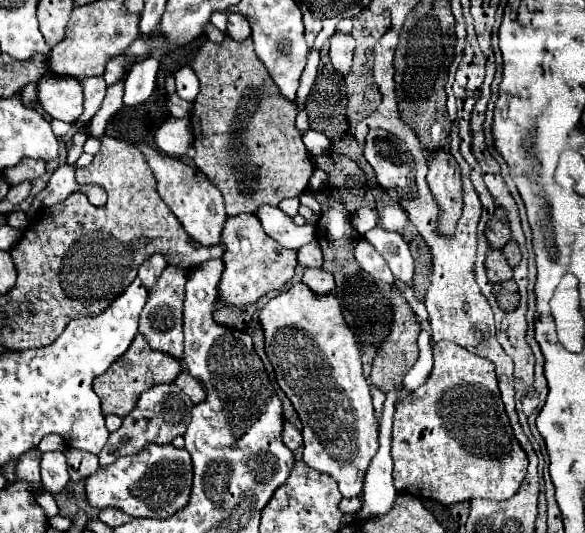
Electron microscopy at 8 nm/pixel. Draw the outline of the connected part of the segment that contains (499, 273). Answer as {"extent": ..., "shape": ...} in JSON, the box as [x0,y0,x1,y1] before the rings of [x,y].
{"extent":[485,250,513,282],"shape":[[[489,250],[487,252],[485,270],[487,270],[487,278],[491,282],[505,282],[511,278],[511,272],[513,272],[501,250]]]}

